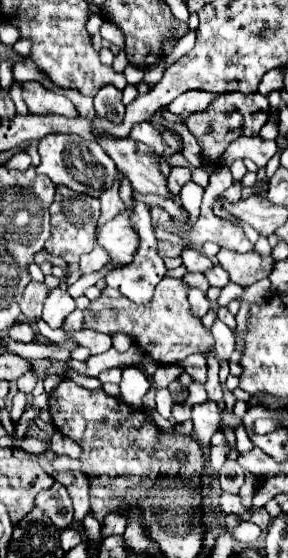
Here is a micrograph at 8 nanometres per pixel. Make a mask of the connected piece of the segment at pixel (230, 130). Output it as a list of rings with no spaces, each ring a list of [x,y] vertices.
[[[230,92],[230,94],[222,94],[218,96],[204,112],[200,114],[192,114],[186,120],[188,130],[196,136],[200,148],[202,148],[202,156],[206,162],[210,164],[218,164],[224,150],[228,148],[230,142],[234,142],[240,136],[258,136],[260,134],[260,122],[266,124],[270,116],[270,104],[268,98],[262,94],[240,94],[240,92]]]

